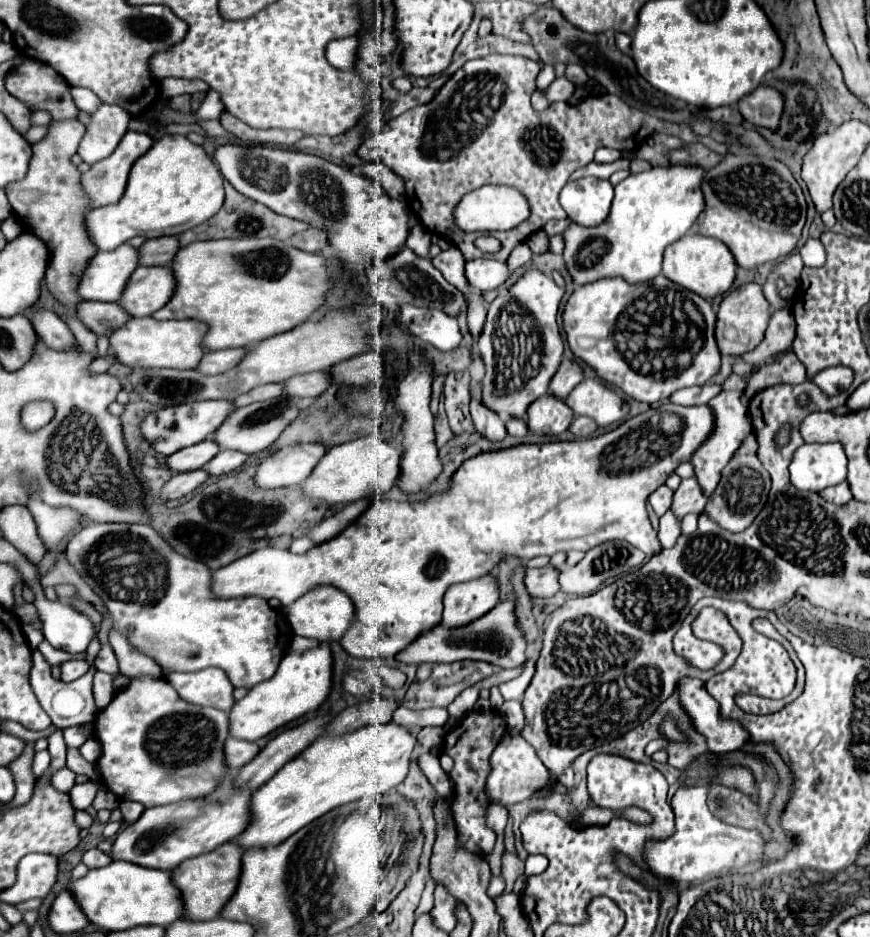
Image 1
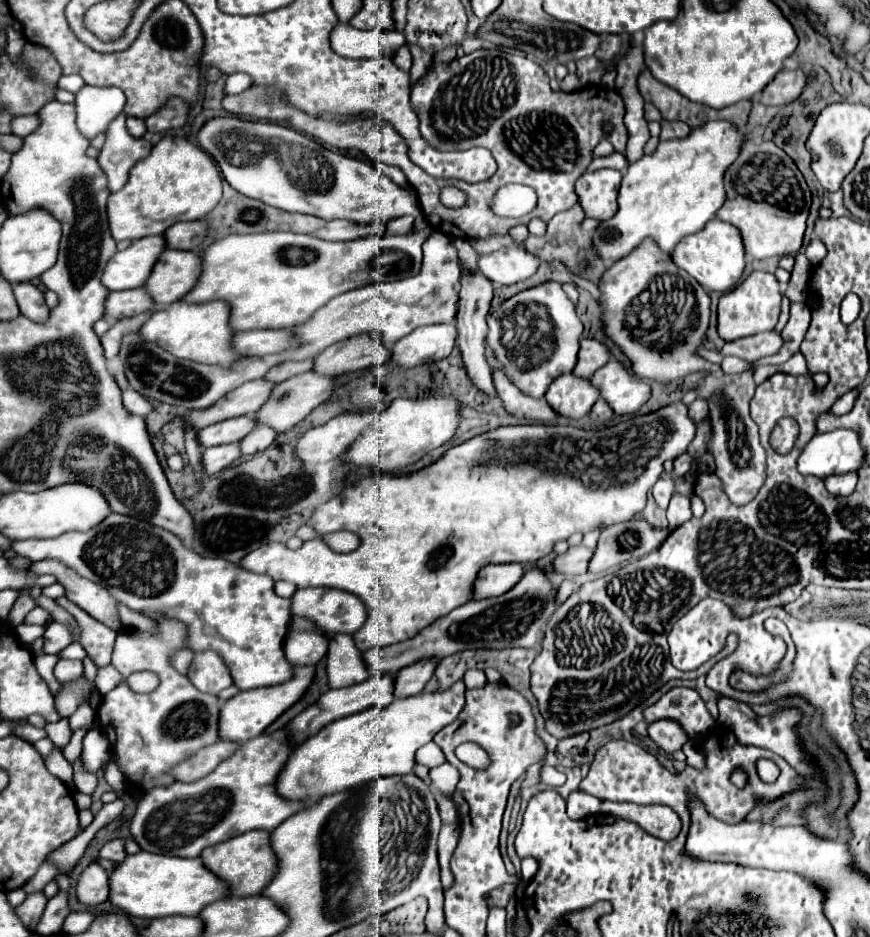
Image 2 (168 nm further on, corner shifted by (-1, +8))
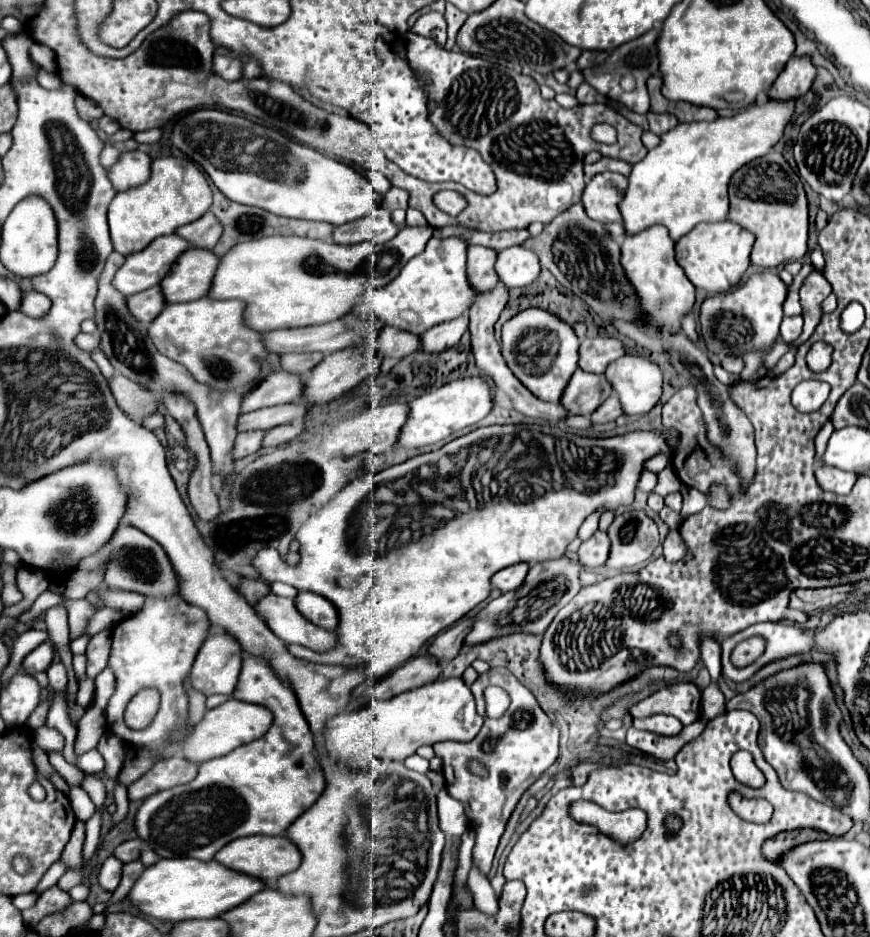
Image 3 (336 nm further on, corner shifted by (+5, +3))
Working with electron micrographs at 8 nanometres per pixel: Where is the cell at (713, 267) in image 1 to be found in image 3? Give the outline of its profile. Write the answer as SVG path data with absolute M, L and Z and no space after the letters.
M732 221L702 223L676 243L676 263L684 269L686 277L696 289L704 289L706 293L726 293L738 285L748 269L752 243L754 235Z

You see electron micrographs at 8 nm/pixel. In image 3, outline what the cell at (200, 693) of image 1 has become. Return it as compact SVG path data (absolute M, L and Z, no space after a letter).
M230 633L210 635L202 643L190 669L194 689L204 695L230 695L240 675L240 651L238 641Z

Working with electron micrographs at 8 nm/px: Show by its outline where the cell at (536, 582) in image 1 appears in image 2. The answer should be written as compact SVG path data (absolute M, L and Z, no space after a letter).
M572 546L566 554L558 556L556 560L556 568L566 572L568 576L578 576L584 574L588 570L588 560L592 560L594 548L586 548L586 546Z

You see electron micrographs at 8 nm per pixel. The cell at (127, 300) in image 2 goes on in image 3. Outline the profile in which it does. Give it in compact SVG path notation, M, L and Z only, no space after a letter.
M150 287L146 291L140 291L136 295L128 297L128 309L134 319L142 323L150 323L158 313L164 309L164 297L160 293L160 287Z

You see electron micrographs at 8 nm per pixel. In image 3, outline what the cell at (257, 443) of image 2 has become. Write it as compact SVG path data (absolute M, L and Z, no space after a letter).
M292 423L292 425L278 425L270 431L266 431L264 439L262 439L262 447L278 447L282 443L292 441L296 435L302 433L302 425Z

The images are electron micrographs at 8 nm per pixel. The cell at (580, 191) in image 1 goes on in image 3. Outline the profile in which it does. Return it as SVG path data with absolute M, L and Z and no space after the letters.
M600 173L590 179L582 193L582 205L590 219L598 223L620 223L618 201L624 197L628 179L618 173Z

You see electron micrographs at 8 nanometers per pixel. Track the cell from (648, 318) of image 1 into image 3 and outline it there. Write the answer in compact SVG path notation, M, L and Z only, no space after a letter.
M652 225L634 237L626 237L622 243L620 255L622 269L626 273L628 283L634 287L638 297L638 313L640 313L640 327L646 333L660 333L668 331L676 335L682 331L682 317L688 315L694 307L694 285L684 277L682 269L674 259L674 243L670 241L666 229L662 225Z

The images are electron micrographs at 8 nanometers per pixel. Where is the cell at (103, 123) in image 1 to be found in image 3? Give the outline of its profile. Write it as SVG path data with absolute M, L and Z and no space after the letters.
M76 97L76 111L78 111L78 117L84 121L100 119L104 115L104 109L100 109L100 105L88 97Z

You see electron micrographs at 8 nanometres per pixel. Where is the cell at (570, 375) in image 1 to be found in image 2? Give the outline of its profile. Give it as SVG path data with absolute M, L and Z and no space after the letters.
M582 338L580 352L578 352L578 364L574 368L574 374L590 378L608 360L610 360L610 348L604 342L598 342L594 338Z

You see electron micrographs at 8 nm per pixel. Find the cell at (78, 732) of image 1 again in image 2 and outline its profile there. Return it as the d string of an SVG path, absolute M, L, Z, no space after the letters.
M84 702L76 710L76 714L70 718L70 728L72 730L78 730L82 726L94 728L94 722L96 722L96 712L90 708L89 703Z

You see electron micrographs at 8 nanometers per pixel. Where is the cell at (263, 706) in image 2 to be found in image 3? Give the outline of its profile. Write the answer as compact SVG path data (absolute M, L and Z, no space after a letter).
M228 699L224 705L206 711L204 719L194 727L194 733L190 735L190 741L184 743L186 759L190 759L194 763L204 763L204 761L214 759L218 755L226 755L240 745L256 741L272 725L272 715L270 713L272 711L262 707L262 705L244 703L244 701L238 701L238 699Z

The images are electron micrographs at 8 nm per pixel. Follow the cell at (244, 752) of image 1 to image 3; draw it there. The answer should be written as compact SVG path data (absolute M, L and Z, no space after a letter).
M170 757L156 763L146 775L128 787L128 797L132 801L142 801L158 791L190 783L198 773L198 765L186 757Z

